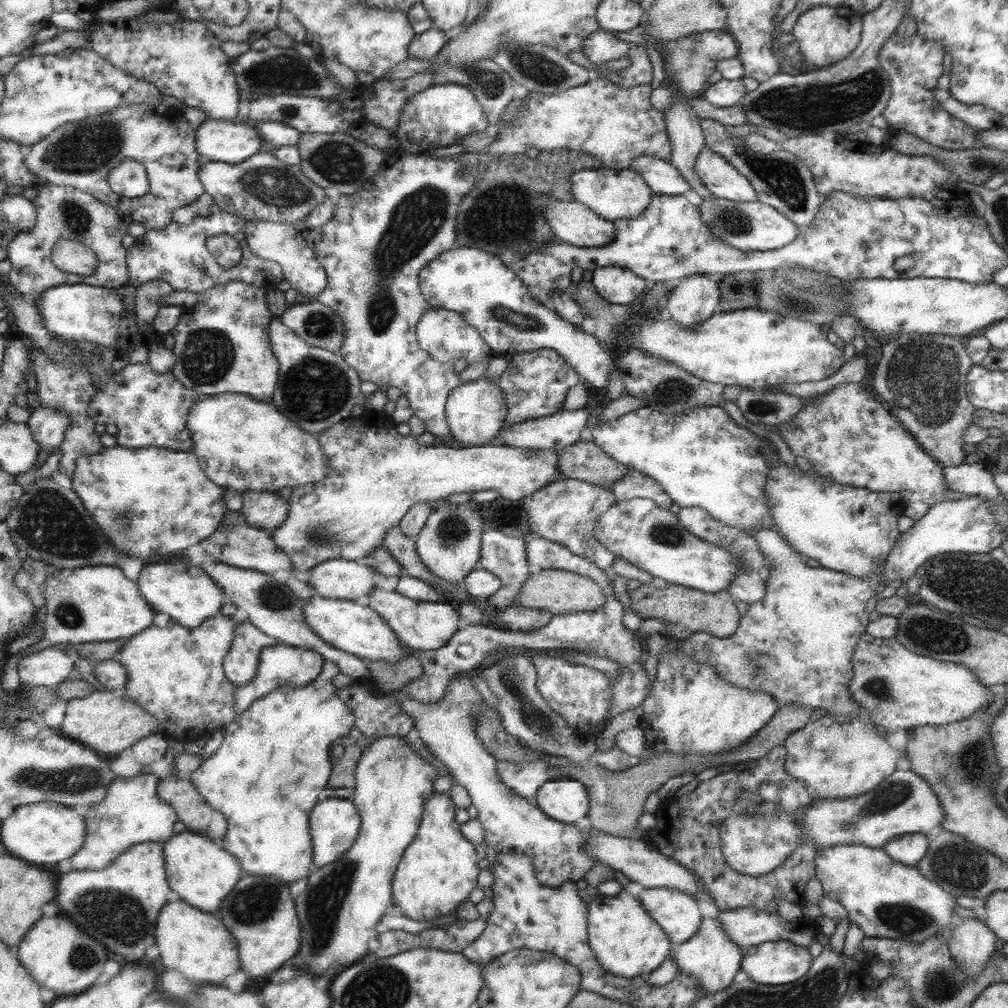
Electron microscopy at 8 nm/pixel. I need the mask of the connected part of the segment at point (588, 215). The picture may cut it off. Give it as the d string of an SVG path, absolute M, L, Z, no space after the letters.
M545 200L545 220L555 234L557 242L565 242L577 248L603 248L615 242L615 224L595 216L581 202Z

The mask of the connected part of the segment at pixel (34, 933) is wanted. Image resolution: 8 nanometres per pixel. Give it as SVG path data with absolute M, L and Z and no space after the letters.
M41 918L31 926L31 930L15 948L17 960L43 992L53 992L57 996L79 996L87 992L87 988L99 984L99 976L109 952L103 944L79 930L81 928L77 928L73 922L61 918Z

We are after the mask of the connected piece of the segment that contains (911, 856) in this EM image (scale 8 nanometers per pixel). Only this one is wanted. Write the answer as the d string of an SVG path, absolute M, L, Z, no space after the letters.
M911 834L911 836L899 836L895 840L889 840L883 846L883 850L891 860L905 864L909 868L915 868L915 864L927 852L927 846L929 846L929 842L923 834Z

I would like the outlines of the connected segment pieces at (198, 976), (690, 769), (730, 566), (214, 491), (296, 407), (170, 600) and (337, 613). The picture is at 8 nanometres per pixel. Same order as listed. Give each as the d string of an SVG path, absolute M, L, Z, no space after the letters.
M167 902L155 920L155 946L159 948L159 960L167 970L179 972L193 984L221 986L229 974L239 970L237 944L231 932L211 914L197 910L187 902Z
M481 700L479 708L477 708L477 716L475 716L475 736L481 742L481 746L485 748L485 752L489 752L489 756L493 756L495 762L509 762L509 764L525 764L529 760L543 760L553 772L555 778L559 774L563 774L563 770L569 772L571 780L577 780L581 784L585 784L587 788L587 798L589 798L589 810L587 810L587 818L591 824L593 832L605 834L605 836L617 836L617 838L631 838L631 840L639 840L645 830L641 830L637 826L637 818L643 814L643 804L645 800L657 792L669 778L681 776L681 774L699 774L707 768L717 768L721 764L729 764L729 762L743 762L743 760L759 760L763 756L769 754L769 750L783 746L785 738L791 732L797 732L799 728L803 728L809 722L813 708L803 706L803 704L787 704L783 708L779 708L773 718L759 730L755 732L749 740L747 740L747 750L745 744L741 744L739 748L719 754L719 756L685 756L685 758L675 758L671 754L661 754L649 762L639 762L635 768L623 770L623 772L607 772L603 770L597 760L589 760L589 762L581 762L581 764L573 764L565 758L553 758L549 754L543 752L529 752L525 746L521 746L521 742L517 742L515 738L511 738L509 734L503 732L503 724L501 724L501 716L495 708L491 708L491 704L487 704L485 700Z
M635 498L613 502L595 522L593 540L605 546L617 560L625 560L631 566L641 568L653 578L661 578L673 586L683 586L707 594L729 588L731 578L739 572L741 562L737 556L725 552L719 546L703 542L695 536L689 536L679 524L677 516L667 508L659 508L653 500Z
M103 448L93 456L79 456L71 474L71 490L79 496L83 508L91 514L95 526L105 534L113 548L127 558L153 558L161 554L181 554L187 546L197 546L211 536L227 512L223 488L207 480L199 468L197 456L189 452L173 452L167 448Z
M271 318L269 330L267 330L269 346L277 358L279 372L277 372L277 384L271 396L271 402L279 412L285 414L297 428L309 432L309 434L321 434L327 428L331 428L337 422L343 422L351 416L353 406L359 398L361 380L341 356L327 352L323 348L309 346L305 340L301 340L297 334L293 334L289 328L281 324L279 318Z
M149 562L149 566L145 564L143 570L139 572L139 578L135 584L139 588L141 598L151 606L155 614L157 612L167 614L171 622L181 624L185 628L197 628L207 618L215 616L225 604L219 586L207 576L207 572L203 572L197 566L191 566L189 562L187 564L185 562L171 562L171 564Z
M313 596L305 600L303 606L303 618L305 624L329 646L357 656L357 658L367 658L367 660L383 660L383 662L403 662L403 656L407 656L407 648L399 642L399 638L393 634L393 630L369 608L369 606L359 606L351 600L329 600L329 598L319 598Z

